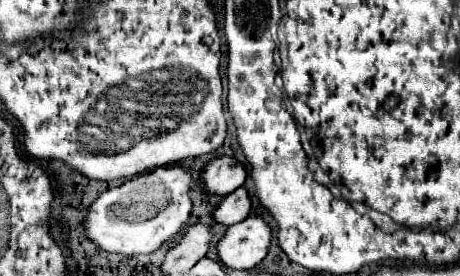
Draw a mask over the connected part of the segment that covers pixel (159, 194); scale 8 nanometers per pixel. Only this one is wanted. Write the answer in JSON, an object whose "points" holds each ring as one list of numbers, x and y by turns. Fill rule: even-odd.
{"points":[[173,166,157,168,149,174,141,174,117,188,105,190,87,210,83,218,85,236,101,250,111,254,151,254,163,242,173,242,185,228,191,216,191,170]]}

